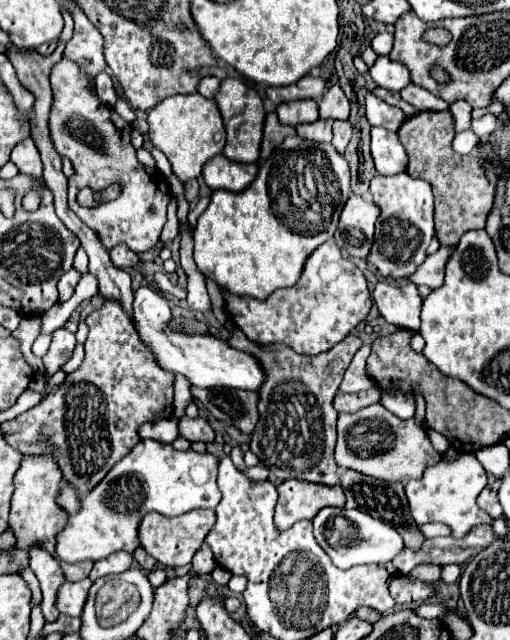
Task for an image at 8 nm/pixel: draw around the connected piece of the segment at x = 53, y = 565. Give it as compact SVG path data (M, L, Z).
M33 546L29 550L29 566L41 584L41 592L43 592L41 608L43 608L45 620L55 622L59 616L59 610L55 606L57 590L65 582L65 574L63 574L59 562L47 550L37 548L37 546Z

